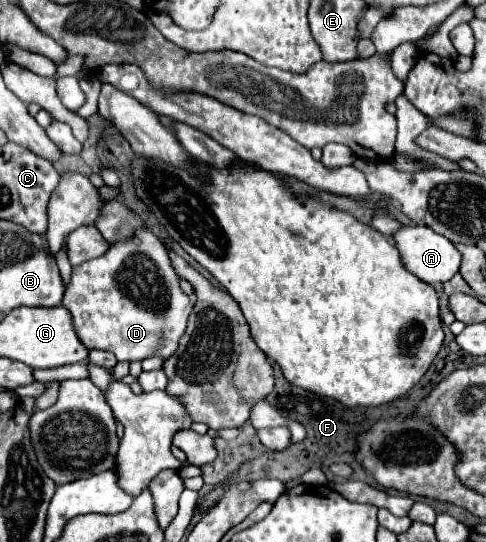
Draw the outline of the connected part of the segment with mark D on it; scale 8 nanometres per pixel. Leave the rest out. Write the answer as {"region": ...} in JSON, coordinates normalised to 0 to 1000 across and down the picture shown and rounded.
{"region":[[[286,417],[270,439],[233,450],[208,476],[154,491],[126,561],[150,579],[154,605],[171,635],[183,644],[224,646],[245,668],[278,668],[311,657],[348,661],[364,646],[389,576],[397,572],[393,550],[368,528],[368,509],[348,483],[344,458],[302,417]]]}

